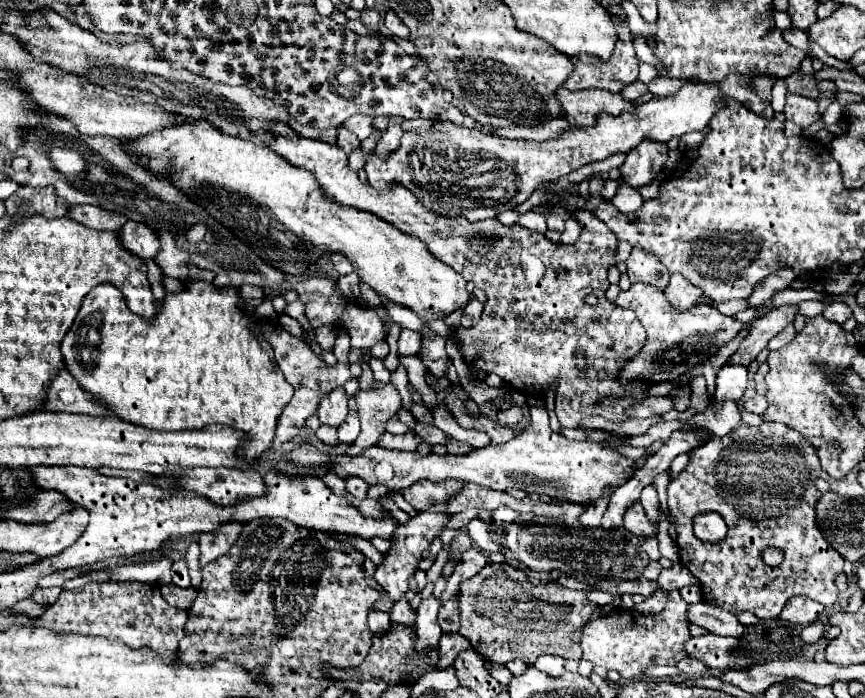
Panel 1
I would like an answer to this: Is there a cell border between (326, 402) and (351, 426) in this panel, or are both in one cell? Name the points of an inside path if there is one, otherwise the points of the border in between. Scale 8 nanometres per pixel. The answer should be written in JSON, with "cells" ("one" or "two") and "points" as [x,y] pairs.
{"cells":"two","points":[[337,427],[341,425],[341,422],[344,422],[344,419],[347,417],[347,414],[349,413],[349,399]]}

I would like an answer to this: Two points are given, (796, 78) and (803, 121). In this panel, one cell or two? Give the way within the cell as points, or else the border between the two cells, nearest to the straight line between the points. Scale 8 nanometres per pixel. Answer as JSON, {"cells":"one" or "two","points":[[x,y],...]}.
{"cells":"two","points":[[788,92],[799,93],[800,95],[817,100]]}

